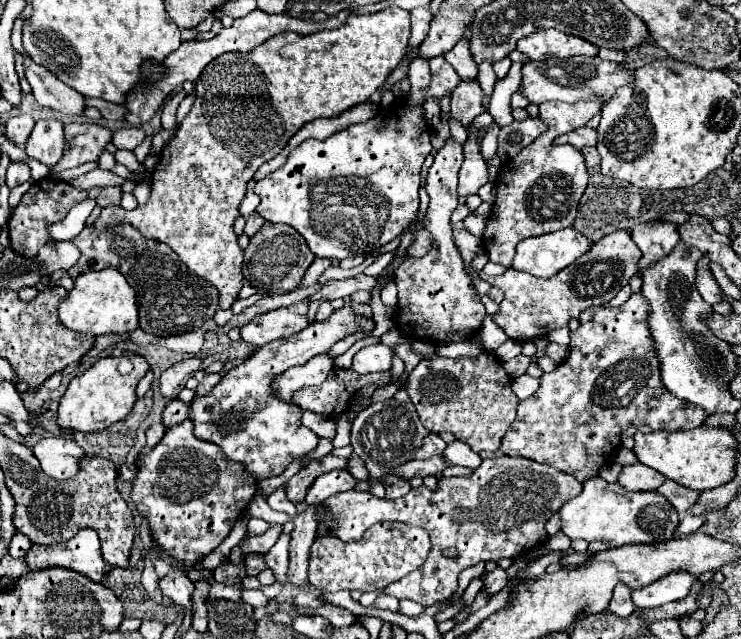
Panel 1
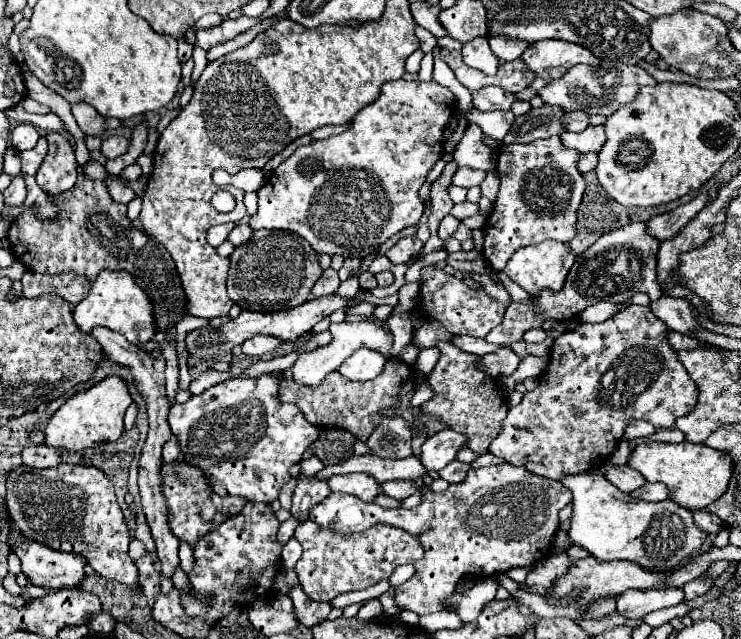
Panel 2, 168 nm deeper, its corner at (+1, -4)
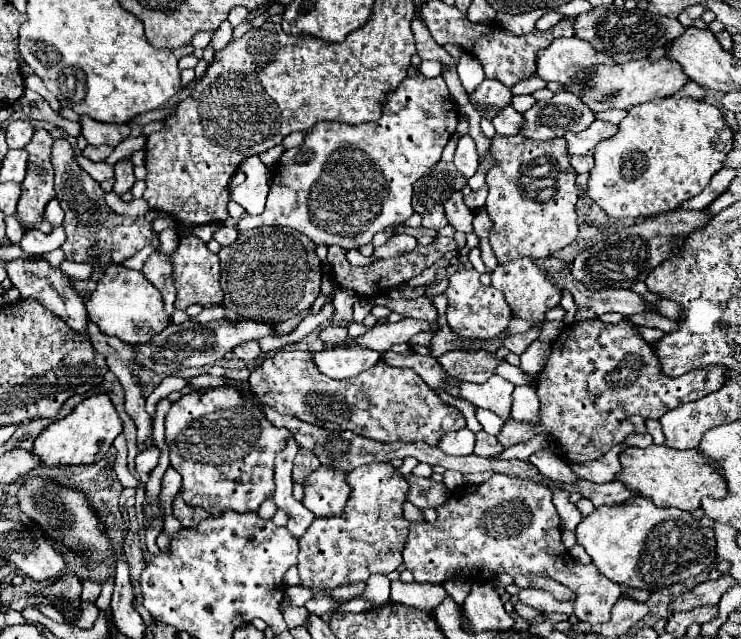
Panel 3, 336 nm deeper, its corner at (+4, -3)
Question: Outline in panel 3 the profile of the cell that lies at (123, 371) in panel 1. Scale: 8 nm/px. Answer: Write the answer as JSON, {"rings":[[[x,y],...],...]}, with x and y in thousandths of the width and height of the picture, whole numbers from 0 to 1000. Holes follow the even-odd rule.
{"rings":[[[127,615],[108,628],[86,656],[67,662],[46,690],[46,709],[62,728],[105,728],[130,725],[151,700],[151,690],[165,678],[165,659],[146,615]]]}

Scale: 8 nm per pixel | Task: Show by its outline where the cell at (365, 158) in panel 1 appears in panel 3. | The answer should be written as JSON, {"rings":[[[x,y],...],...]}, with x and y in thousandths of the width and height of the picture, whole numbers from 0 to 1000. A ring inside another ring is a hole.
{"rings":[[[572,117],[545,124],[537,139],[521,146],[516,161],[516,180],[510,189],[486,196],[432,192],[413,211],[413,224],[397,233],[386,233],[370,258],[367,290],[354,336],[329,336],[321,346],[321,358],[345,358],[354,352],[394,355],[426,383],[456,383],[462,390],[486,390],[497,383],[502,371],[524,355],[540,355],[556,340],[556,299],[559,286],[594,252],[594,239],[605,218],[615,208],[618,172],[614,167],[599,124],[578,124]]]}

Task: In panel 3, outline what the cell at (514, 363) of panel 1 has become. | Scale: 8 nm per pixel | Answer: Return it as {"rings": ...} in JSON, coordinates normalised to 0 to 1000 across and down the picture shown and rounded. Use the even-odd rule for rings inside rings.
{"rings":[[[696,606],[694,618],[691,618],[694,631],[691,631],[691,653],[699,659],[713,659],[713,662],[723,662],[726,659],[726,640],[729,640],[729,628],[723,618],[721,606]]]}

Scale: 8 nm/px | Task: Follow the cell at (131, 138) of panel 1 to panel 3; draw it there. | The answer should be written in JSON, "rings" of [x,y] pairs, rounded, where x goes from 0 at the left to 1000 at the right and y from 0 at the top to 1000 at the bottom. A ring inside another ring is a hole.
{"rings":[[[119,227],[111,239],[113,239],[121,252],[140,252],[151,236],[154,236],[154,230],[148,230],[148,227],[135,227],[135,230]]]}

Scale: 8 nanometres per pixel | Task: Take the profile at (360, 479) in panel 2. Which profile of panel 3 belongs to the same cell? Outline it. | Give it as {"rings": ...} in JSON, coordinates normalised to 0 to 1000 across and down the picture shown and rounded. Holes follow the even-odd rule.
{"rings":[[[497,725],[486,734],[470,740],[472,781],[467,787],[462,809],[425,811],[413,834],[405,840],[405,865],[402,865],[402,900],[410,919],[416,919],[424,934],[443,931],[448,922],[459,915],[491,912],[499,900],[513,897],[524,900],[543,884],[543,862],[551,840],[551,815],[543,806],[543,790],[551,772],[551,753],[524,725]]]}

